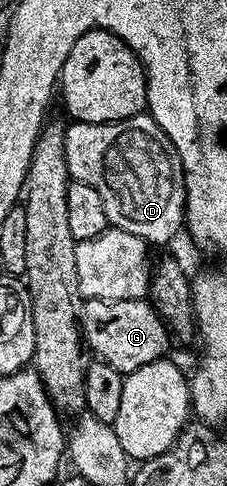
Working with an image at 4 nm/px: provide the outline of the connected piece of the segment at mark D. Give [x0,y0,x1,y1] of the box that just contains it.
[64,112,186,244]

